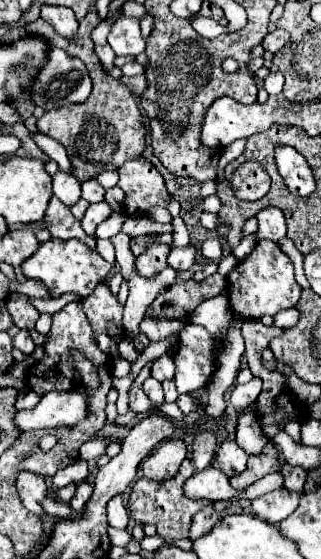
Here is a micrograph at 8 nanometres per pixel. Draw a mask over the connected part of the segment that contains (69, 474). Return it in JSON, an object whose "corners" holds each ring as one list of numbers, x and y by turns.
{"corners":[[79,458,79,462,75,462,75,464,59,470,59,472,53,476,53,486,55,486,55,488,63,488,63,486,67,486,67,484,77,484,77,486,83,484,85,478,87,478,87,474,89,474,87,466,89,466,87,460]]}

